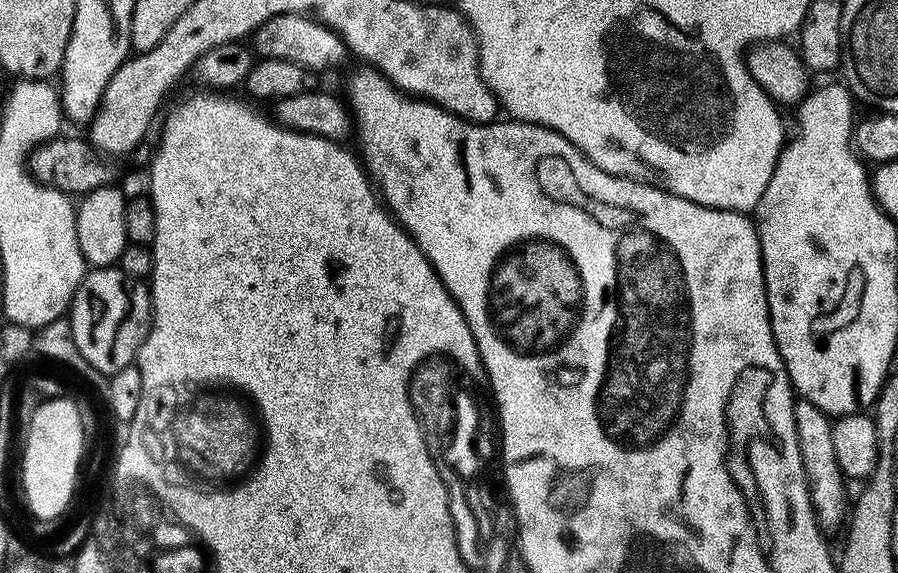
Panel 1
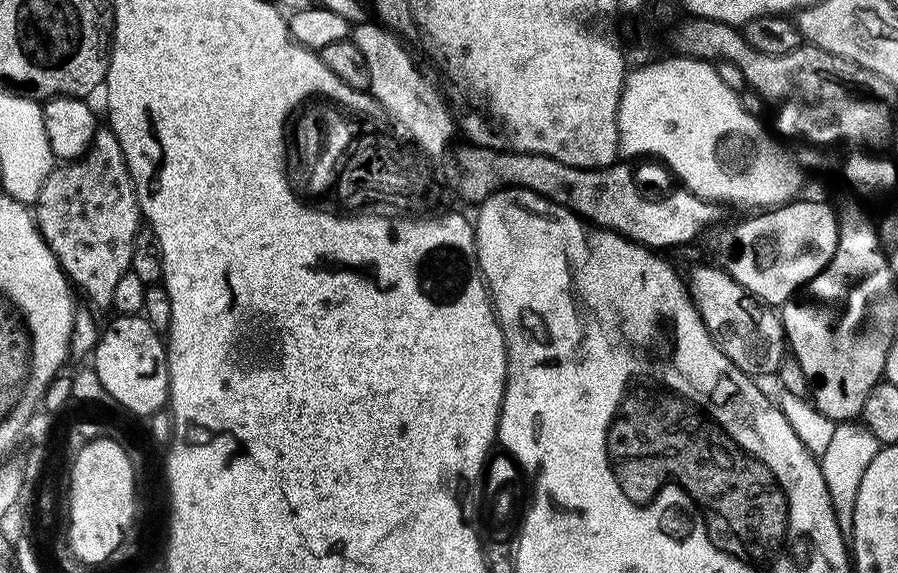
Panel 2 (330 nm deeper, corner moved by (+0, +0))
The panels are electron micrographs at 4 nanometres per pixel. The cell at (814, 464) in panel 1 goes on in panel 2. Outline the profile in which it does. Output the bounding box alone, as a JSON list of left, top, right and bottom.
[686,268,786,378]

